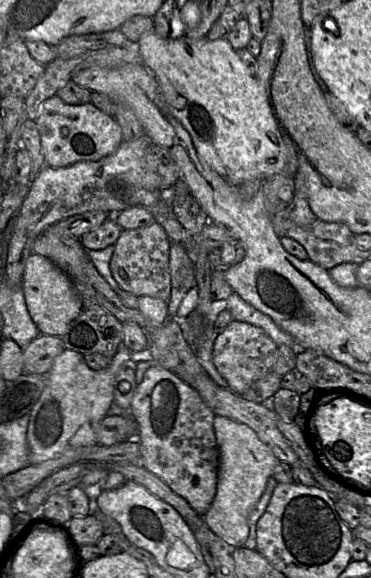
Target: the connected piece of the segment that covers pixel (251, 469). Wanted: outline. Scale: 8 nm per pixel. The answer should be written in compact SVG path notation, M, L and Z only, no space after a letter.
M217 415L213 425L219 449L217 491L203 519L212 532L240 548L244 547L249 535L248 515L264 493L274 467L281 461L249 426Z

